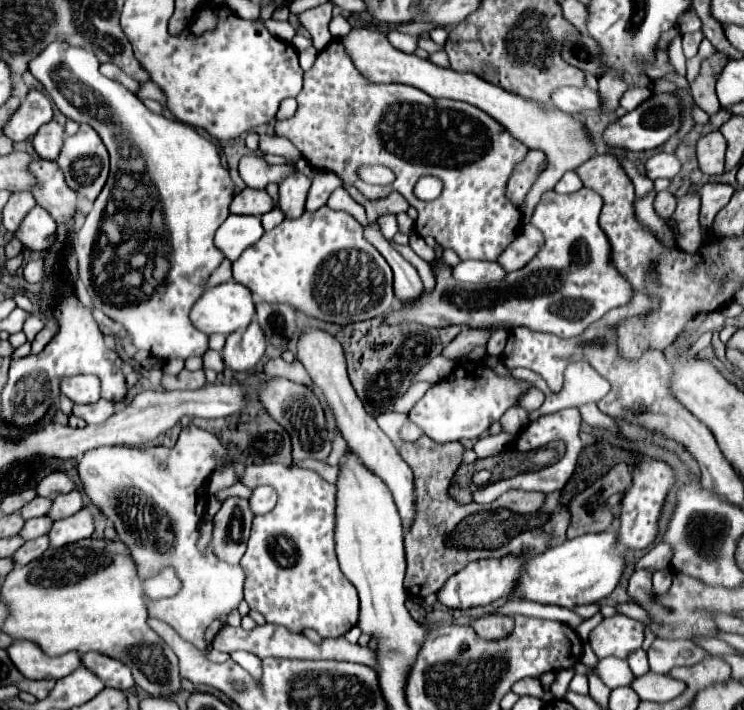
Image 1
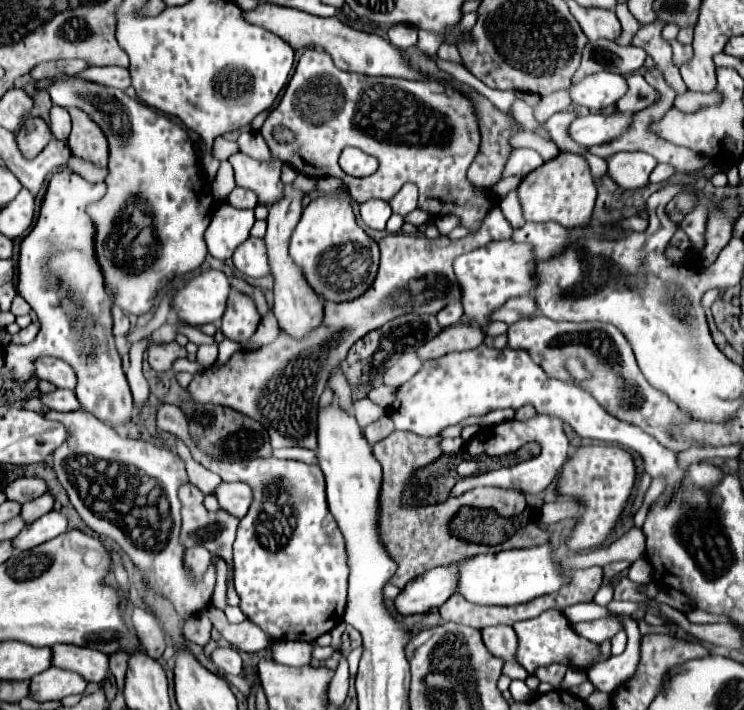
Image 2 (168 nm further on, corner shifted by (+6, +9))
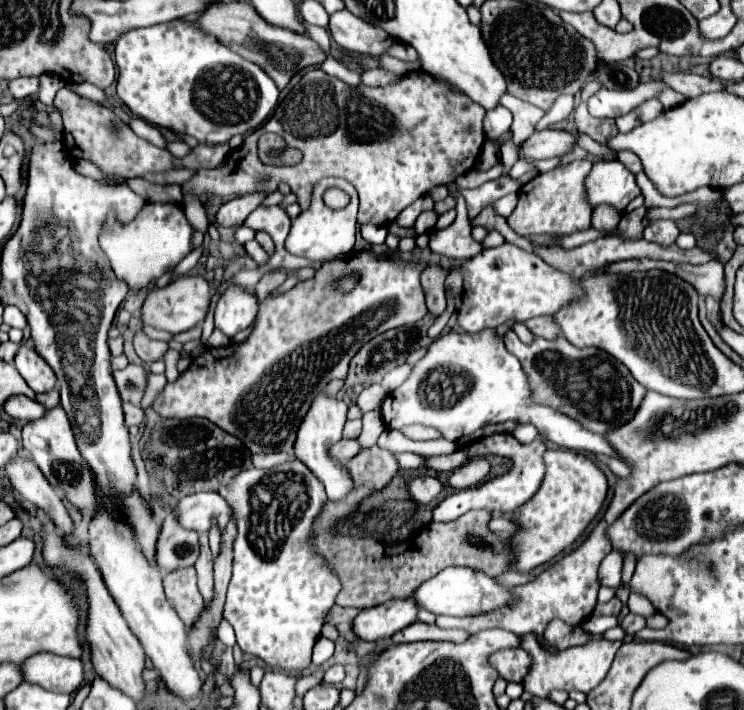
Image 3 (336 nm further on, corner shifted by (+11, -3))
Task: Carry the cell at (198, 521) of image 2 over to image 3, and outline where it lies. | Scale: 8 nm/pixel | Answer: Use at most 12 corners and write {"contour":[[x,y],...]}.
{"contour":[[172,514],[160,526],[156,564],[162,572],[194,566],[198,534]]}

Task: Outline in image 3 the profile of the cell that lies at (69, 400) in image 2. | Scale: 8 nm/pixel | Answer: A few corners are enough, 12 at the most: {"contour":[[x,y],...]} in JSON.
{"contour":[[12,396],[2,412],[14,420],[36,420],[44,416],[42,404]]}

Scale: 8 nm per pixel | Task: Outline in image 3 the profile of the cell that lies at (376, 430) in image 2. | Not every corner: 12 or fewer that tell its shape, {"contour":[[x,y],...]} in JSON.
{"contour":[[356,440],[332,446],[332,458],[346,462],[360,452]]}

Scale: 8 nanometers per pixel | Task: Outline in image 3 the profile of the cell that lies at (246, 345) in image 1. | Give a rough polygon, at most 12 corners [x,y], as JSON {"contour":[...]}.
{"contour":[[228,286],[216,306],[226,336],[246,330],[258,314],[256,294]]}

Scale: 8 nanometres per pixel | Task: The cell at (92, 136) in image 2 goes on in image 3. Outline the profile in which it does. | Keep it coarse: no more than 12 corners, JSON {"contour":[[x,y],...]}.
{"contour":[[66,88],[53,104],[64,146],[104,172],[134,178],[216,168],[228,144],[174,158],[110,108]]}

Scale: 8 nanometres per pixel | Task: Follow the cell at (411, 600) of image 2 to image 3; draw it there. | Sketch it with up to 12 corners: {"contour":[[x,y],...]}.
{"contour":[[414,600],[360,610],[352,632],[384,642],[416,622]]}

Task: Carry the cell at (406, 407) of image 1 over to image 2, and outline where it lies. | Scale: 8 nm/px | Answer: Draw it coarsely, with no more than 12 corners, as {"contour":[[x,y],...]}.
{"contour":[[373,388],[369,398],[383,408],[393,404],[397,388]]}

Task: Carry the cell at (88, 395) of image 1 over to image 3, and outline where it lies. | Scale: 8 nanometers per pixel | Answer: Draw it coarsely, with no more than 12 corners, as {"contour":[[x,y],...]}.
{"contour":[[24,342],[14,356],[20,376],[34,392],[56,386],[46,360]]}

